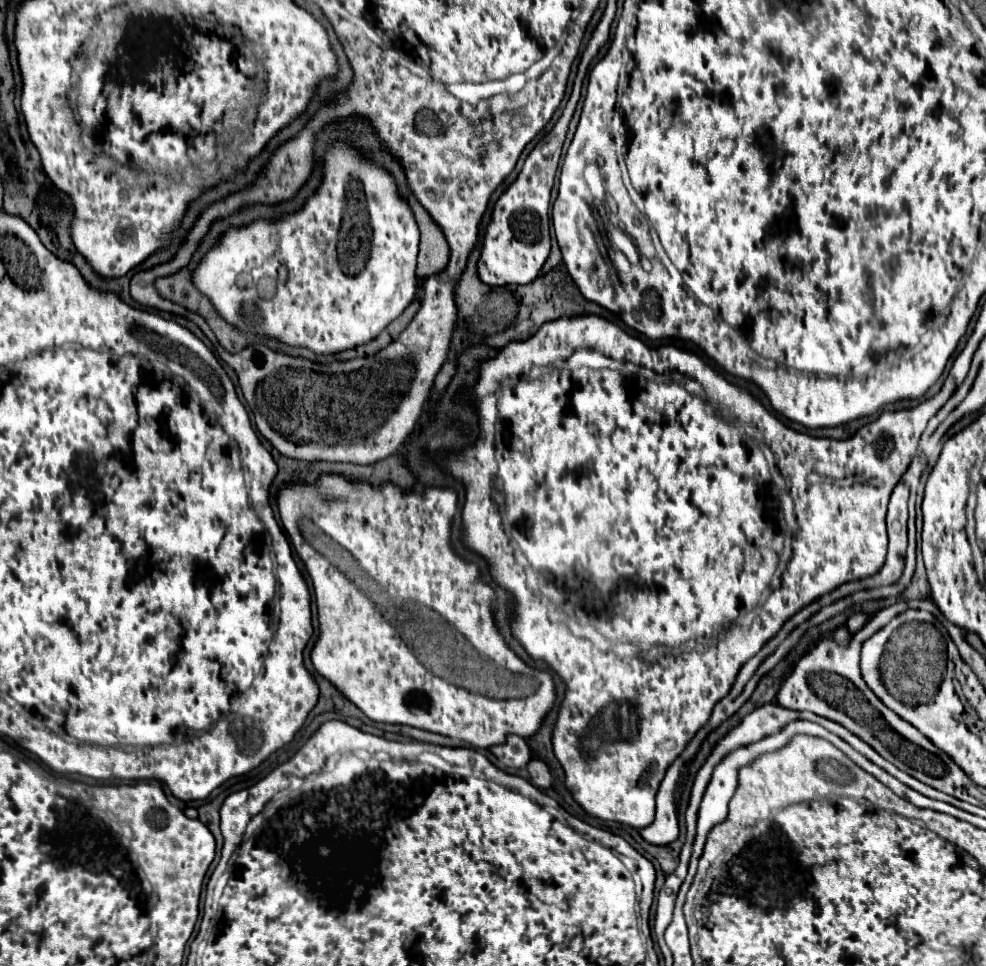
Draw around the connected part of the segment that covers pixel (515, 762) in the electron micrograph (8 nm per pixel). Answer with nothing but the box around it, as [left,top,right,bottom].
[490,736,528,768]

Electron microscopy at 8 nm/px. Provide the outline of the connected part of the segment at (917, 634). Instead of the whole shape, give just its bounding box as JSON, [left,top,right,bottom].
[880,622,946,706]

